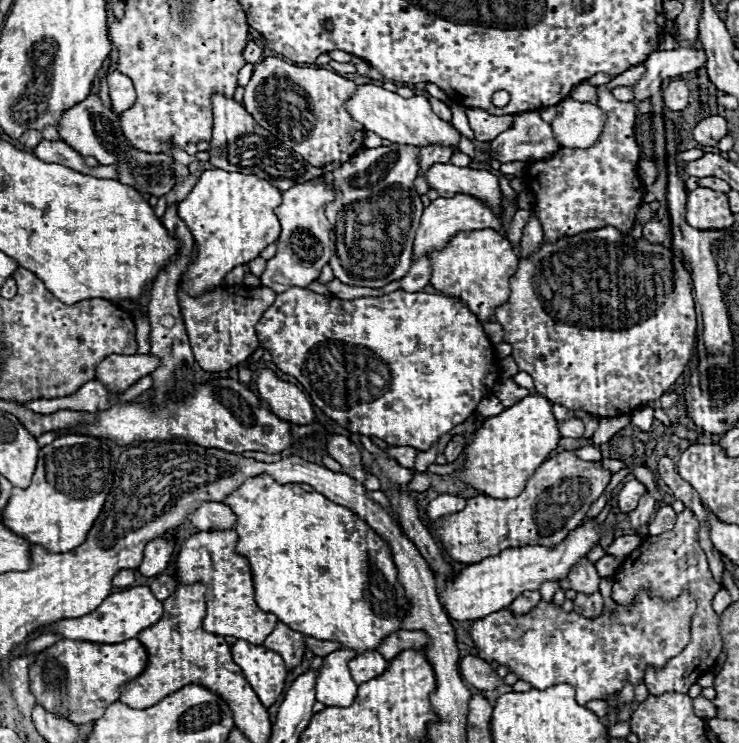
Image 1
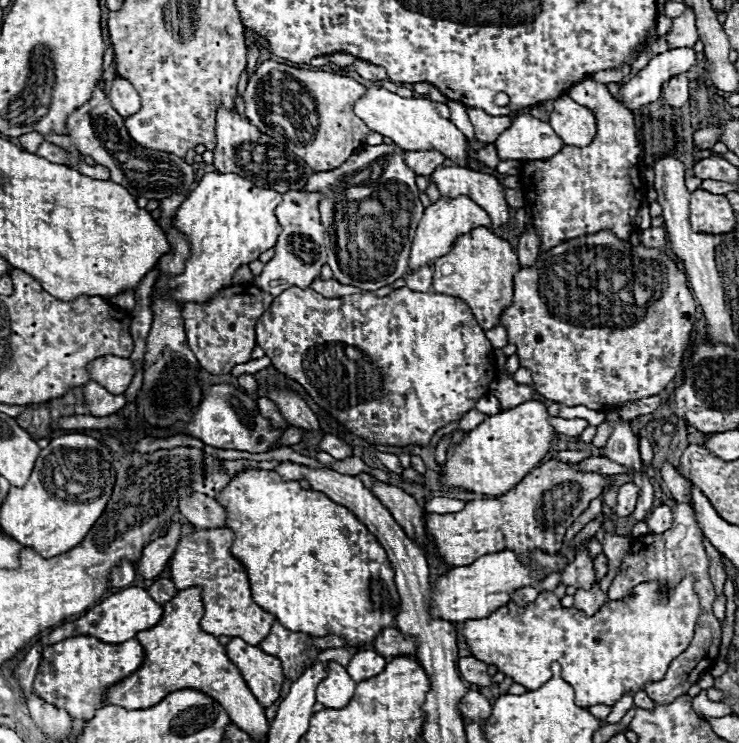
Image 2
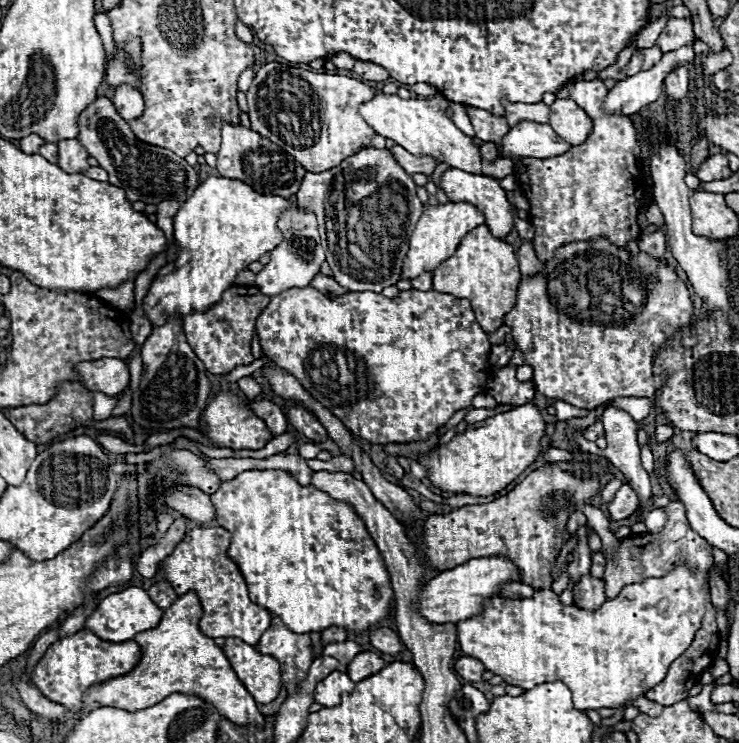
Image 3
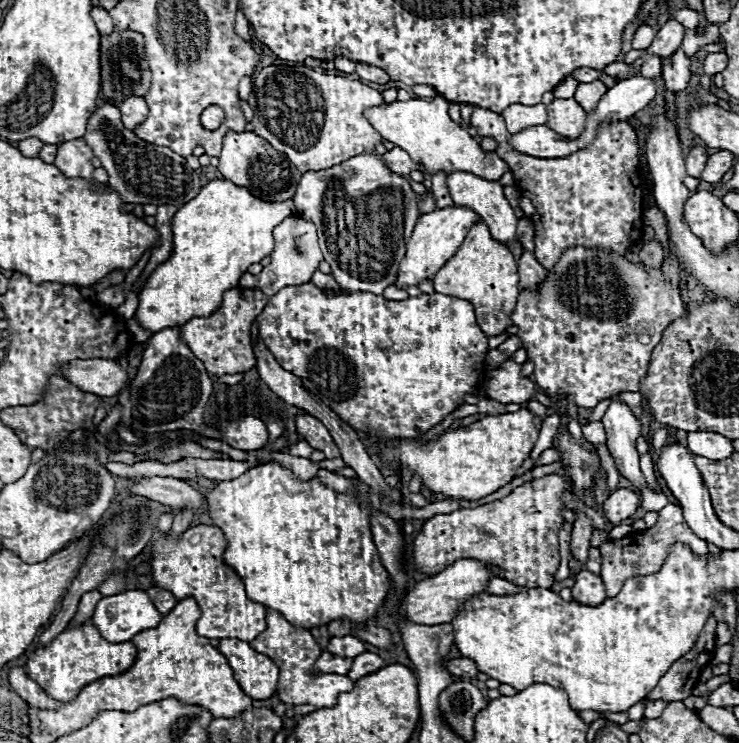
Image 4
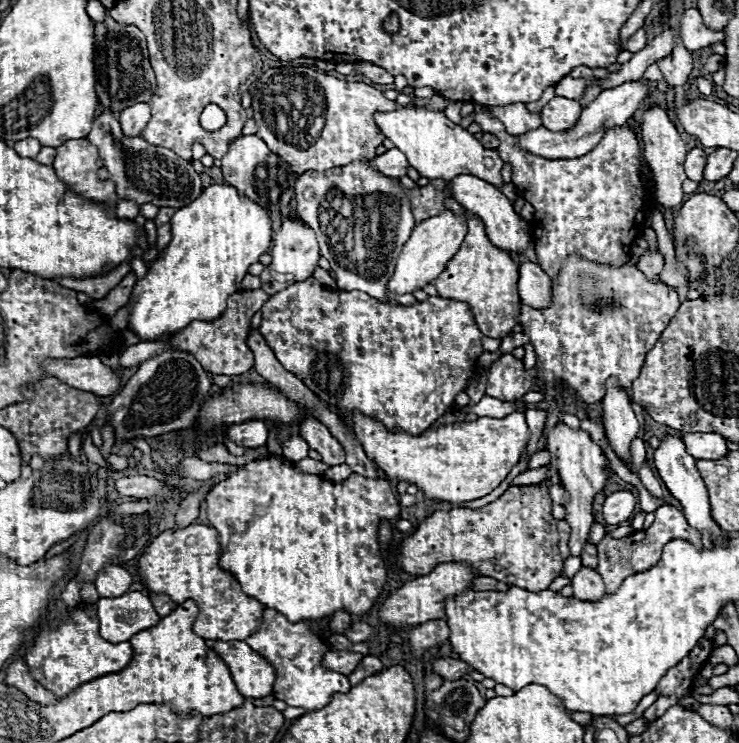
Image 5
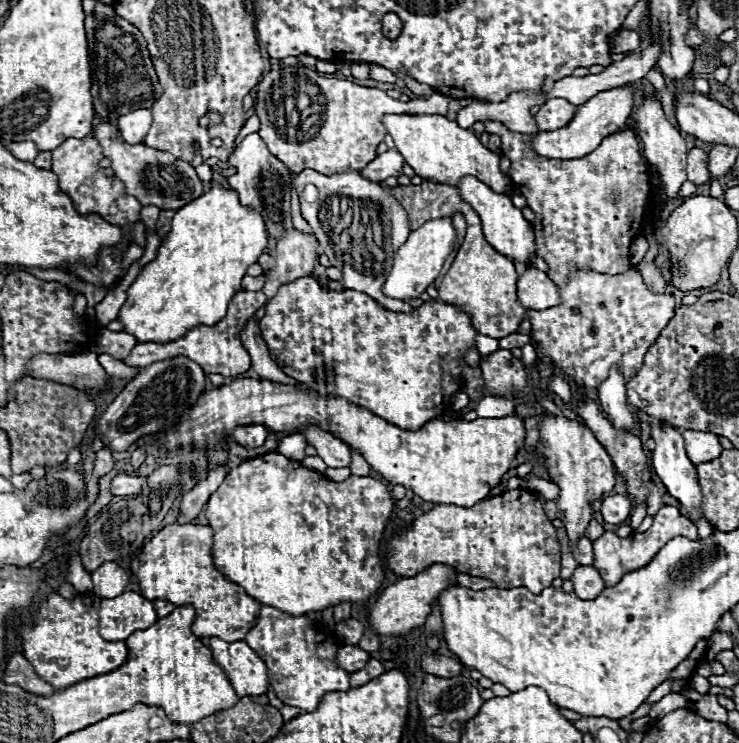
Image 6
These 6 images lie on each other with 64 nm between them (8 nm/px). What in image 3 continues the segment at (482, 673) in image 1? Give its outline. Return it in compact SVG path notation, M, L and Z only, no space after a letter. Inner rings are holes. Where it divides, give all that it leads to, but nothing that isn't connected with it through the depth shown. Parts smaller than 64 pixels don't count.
M468 656L458 658L458 660L454 662L454 670L456 670L456 674L460 674L466 682L482 682L484 668L482 668L482 664L480 664L478 660L474 660L474 658L468 658Z

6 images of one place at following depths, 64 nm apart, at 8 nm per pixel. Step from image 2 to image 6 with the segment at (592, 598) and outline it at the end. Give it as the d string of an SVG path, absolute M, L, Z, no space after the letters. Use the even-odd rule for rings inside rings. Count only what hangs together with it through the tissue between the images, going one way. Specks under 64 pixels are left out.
M578 566L570 578L574 582L574 594L582 596L582 600L590 600L590 596L598 596L604 588L604 580L592 566Z

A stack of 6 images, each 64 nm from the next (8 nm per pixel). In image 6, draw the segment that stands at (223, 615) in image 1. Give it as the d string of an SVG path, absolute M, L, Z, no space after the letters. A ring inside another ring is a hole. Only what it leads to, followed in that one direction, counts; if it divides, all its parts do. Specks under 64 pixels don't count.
M168 524L130 560L130 570L138 578L140 594L146 600L170 600L174 606L192 604L196 610L192 632L198 638L206 636L238 642L244 640L246 632L256 624L260 602L248 596L238 584L228 582L214 568L212 536L210 526Z

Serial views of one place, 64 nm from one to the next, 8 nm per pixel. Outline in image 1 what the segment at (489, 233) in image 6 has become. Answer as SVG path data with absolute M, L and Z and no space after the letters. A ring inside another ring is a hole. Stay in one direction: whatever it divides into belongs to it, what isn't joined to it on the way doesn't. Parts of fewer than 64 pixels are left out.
M434 164L430 170L424 172L424 176L430 188L438 190L442 198L452 198L454 194L470 194L482 200L494 214L502 214L502 194L498 188L498 178L486 170Z

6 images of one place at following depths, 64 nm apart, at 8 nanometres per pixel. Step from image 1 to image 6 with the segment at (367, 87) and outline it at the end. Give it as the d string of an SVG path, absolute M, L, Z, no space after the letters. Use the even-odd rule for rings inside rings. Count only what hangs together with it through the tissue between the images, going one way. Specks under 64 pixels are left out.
M390 114L384 118L384 126L388 134L394 138L396 150L404 156L404 160L414 168L418 176L434 184L458 186L464 176L474 176L486 186L490 186L498 194L506 194L510 180L500 170L500 156L488 150L472 130L460 128L456 122L448 120L440 114Z

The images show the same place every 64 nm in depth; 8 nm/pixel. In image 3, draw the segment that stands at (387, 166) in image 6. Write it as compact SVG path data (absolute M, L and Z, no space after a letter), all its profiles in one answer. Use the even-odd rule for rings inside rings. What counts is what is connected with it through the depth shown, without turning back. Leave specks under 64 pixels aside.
M398 146L392 148L392 156L396 158L396 162L398 162L408 174L414 174L414 172L432 174L434 168L436 168L436 160L430 160L428 156L414 156L414 154L406 152L404 148L398 148Z

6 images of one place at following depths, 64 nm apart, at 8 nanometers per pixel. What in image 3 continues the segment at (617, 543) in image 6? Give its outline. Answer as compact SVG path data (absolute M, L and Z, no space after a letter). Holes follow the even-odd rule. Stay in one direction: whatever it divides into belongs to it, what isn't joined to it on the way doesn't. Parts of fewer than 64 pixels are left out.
M670 502L666 506L666 516L668 522L660 532L646 532L646 534L632 534L624 538L614 554L614 558L606 556L606 572L604 572L604 582L606 582L606 596L614 598L618 592L626 586L632 584L634 580L646 580L650 576L664 576L674 564L686 562L690 566L708 570L714 564L714 558L710 554L710 544L698 536L688 520L686 520L686 510L682 502Z

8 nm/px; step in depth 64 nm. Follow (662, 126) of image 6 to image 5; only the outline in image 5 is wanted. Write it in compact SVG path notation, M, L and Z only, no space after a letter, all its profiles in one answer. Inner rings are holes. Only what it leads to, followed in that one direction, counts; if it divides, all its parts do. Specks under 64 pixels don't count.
M654 106L648 112L644 112L644 116L642 116L642 142L644 142L644 158L650 164L652 174L656 178L658 202L670 210L680 208L680 204L684 200L682 182L686 180L684 160L686 160L688 150L686 150L686 144L682 142L678 130L676 130L676 126L666 116L666 110L662 110L660 106Z

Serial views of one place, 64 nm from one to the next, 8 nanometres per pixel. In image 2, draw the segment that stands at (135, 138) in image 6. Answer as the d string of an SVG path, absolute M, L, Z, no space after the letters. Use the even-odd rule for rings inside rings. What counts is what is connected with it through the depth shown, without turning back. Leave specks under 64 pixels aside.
M114 78L108 96L122 118L128 118L140 110L140 96L126 78Z

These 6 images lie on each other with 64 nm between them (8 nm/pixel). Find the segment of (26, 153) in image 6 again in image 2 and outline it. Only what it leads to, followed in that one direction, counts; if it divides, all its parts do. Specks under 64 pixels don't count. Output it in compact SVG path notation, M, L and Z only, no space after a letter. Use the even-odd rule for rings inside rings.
M30 132L30 134L24 134L20 136L20 144L26 152L36 152L38 146L44 142L44 136L38 134L38 132Z

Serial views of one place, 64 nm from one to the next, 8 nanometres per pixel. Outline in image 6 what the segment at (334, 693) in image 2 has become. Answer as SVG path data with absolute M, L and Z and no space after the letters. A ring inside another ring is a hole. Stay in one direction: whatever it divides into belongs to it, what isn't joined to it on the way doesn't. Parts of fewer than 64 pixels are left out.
M262 604L260 620L248 630L244 640L264 660L276 696L288 706L296 706L302 712L314 712L326 692L350 690L350 674L334 662L339 641L330 632L326 632L326 638L324 634L314 634L308 616L290 616Z

